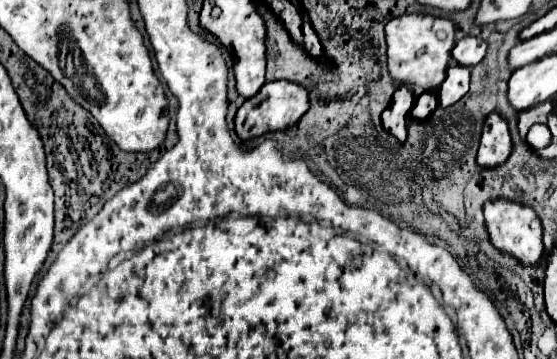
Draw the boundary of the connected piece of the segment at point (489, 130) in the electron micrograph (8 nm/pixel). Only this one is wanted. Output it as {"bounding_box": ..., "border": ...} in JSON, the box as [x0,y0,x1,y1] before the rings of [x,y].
{"bounding_box":[477,112,511,168],"border":[[[491,112],[483,126],[477,164],[481,168],[501,166],[509,158],[509,154],[511,154],[511,136],[507,122],[497,112]]]}

